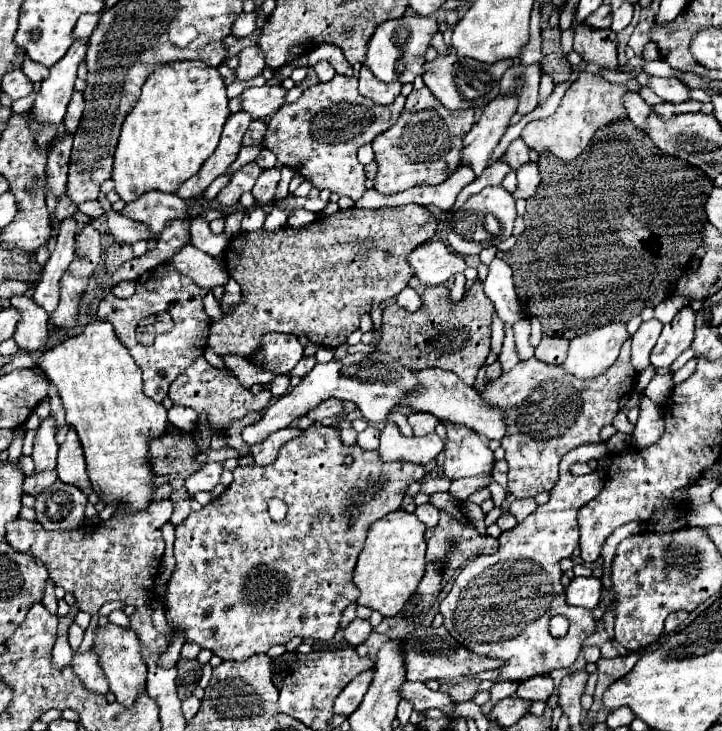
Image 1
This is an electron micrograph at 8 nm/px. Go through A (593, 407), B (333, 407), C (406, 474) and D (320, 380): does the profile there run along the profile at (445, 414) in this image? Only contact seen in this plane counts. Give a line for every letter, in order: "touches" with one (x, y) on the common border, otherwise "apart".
A: touches (499, 408)
B: apart
C: apart
D: touches (411, 391)

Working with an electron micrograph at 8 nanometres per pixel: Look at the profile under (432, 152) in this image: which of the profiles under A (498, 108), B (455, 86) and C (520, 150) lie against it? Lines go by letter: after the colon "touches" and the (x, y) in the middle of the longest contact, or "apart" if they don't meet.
A: touches (464, 138)
B: touches (444, 106)
C: apart

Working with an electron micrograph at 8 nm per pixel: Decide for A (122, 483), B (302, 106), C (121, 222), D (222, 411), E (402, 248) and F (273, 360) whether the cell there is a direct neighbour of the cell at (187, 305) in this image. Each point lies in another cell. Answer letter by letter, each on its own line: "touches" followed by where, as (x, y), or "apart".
A: touches (132, 357)
B: apart
C: apart
D: touches (181, 373)
E: touches (208, 334)
F: apart

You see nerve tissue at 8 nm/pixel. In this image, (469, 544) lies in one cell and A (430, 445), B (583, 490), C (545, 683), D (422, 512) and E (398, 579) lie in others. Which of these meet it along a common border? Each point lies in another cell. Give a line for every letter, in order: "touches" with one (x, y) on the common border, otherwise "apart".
A: apart
B: touches (488, 554)
C: apart
D: touches (438, 520)
E: touches (425, 545)

